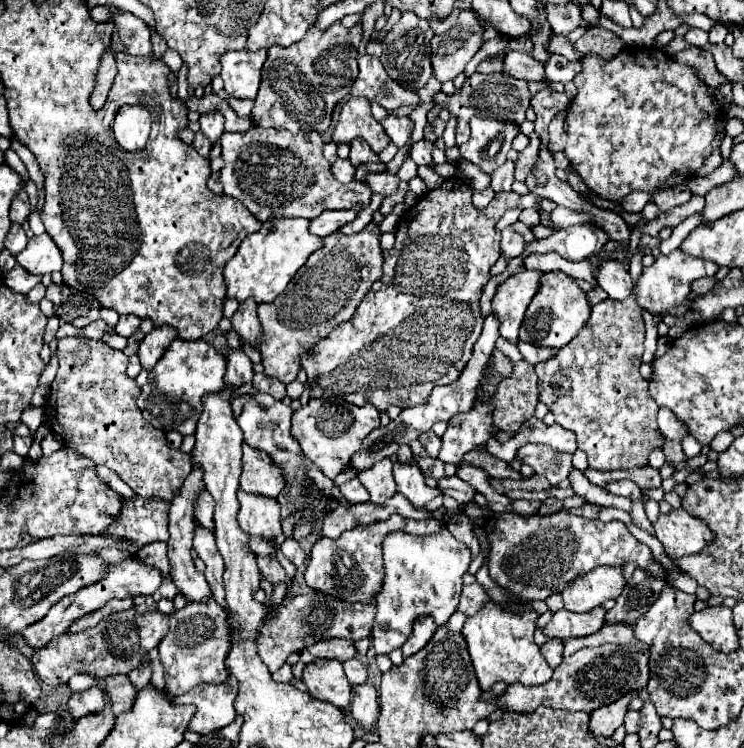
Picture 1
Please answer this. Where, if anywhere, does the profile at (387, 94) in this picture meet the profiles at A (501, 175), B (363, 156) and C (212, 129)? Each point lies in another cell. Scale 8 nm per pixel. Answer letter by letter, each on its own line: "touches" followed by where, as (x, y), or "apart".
A: apart
B: apart
C: apart

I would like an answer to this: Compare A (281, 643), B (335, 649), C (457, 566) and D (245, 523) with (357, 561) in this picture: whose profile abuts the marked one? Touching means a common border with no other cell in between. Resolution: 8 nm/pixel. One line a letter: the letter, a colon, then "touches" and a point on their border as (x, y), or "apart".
A: touches (340, 598)
B: apart
C: touches (383, 556)
D: apart

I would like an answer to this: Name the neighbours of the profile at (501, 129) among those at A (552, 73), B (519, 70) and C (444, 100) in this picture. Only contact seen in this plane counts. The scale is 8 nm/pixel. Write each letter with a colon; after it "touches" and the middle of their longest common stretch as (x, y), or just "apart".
A: apart
B: apart
C: touches (488, 118)

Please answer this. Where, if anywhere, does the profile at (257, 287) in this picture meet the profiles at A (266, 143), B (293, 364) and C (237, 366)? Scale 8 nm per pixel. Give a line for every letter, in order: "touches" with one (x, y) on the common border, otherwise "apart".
A: touches (286, 217)
B: touches (293, 276)
C: apart

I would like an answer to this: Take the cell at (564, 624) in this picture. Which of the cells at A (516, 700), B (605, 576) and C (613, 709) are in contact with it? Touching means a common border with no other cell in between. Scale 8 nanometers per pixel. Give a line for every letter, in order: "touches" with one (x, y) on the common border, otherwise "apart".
A: touches (584, 636)
B: touches (581, 612)
C: apart

